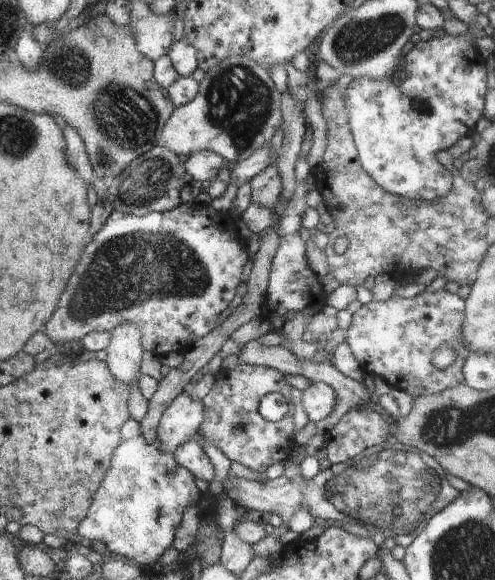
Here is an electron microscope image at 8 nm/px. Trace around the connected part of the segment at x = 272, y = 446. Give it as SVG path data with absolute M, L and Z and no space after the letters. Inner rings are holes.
M239 362L232 370L221 371L215 375L213 388L202 398L206 418L202 422L200 441L215 445L231 462L239 462L257 472L265 472L276 462L287 461L293 448L297 448L293 440L293 403L289 401L287 414L275 422L265 420L257 406L269 392L281 392L285 398L291 396L291 388L283 373L269 367Z

